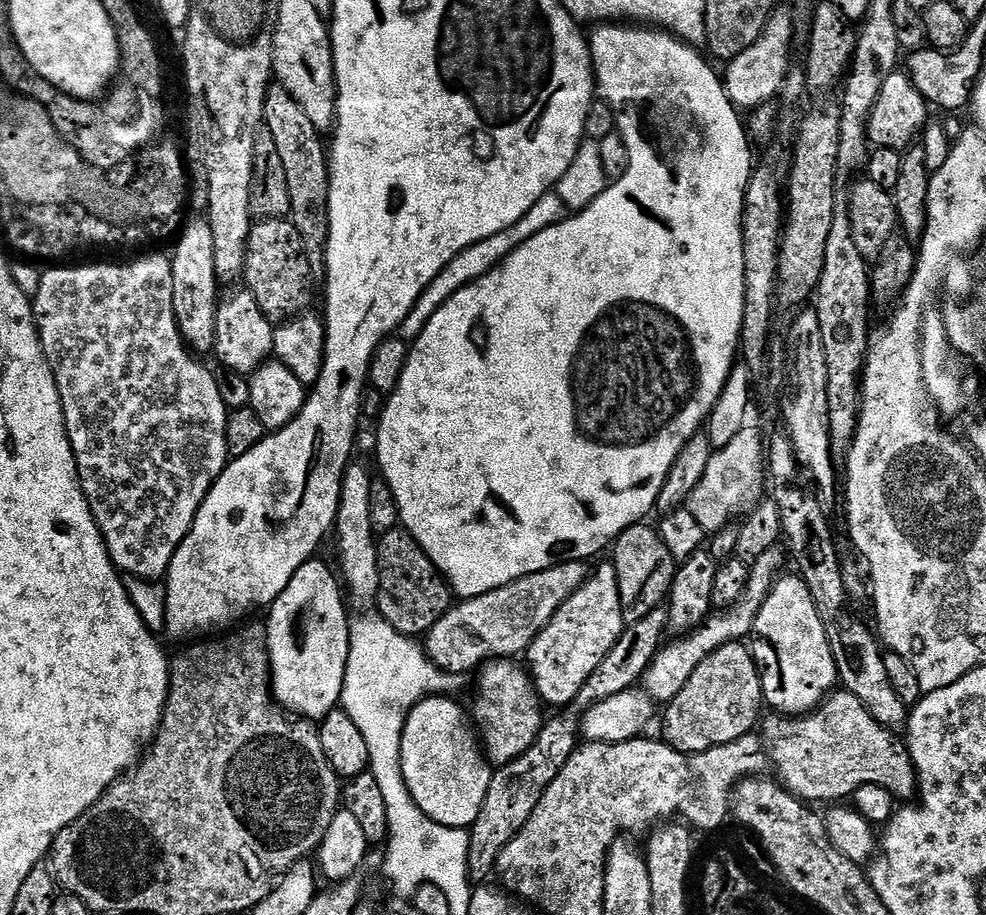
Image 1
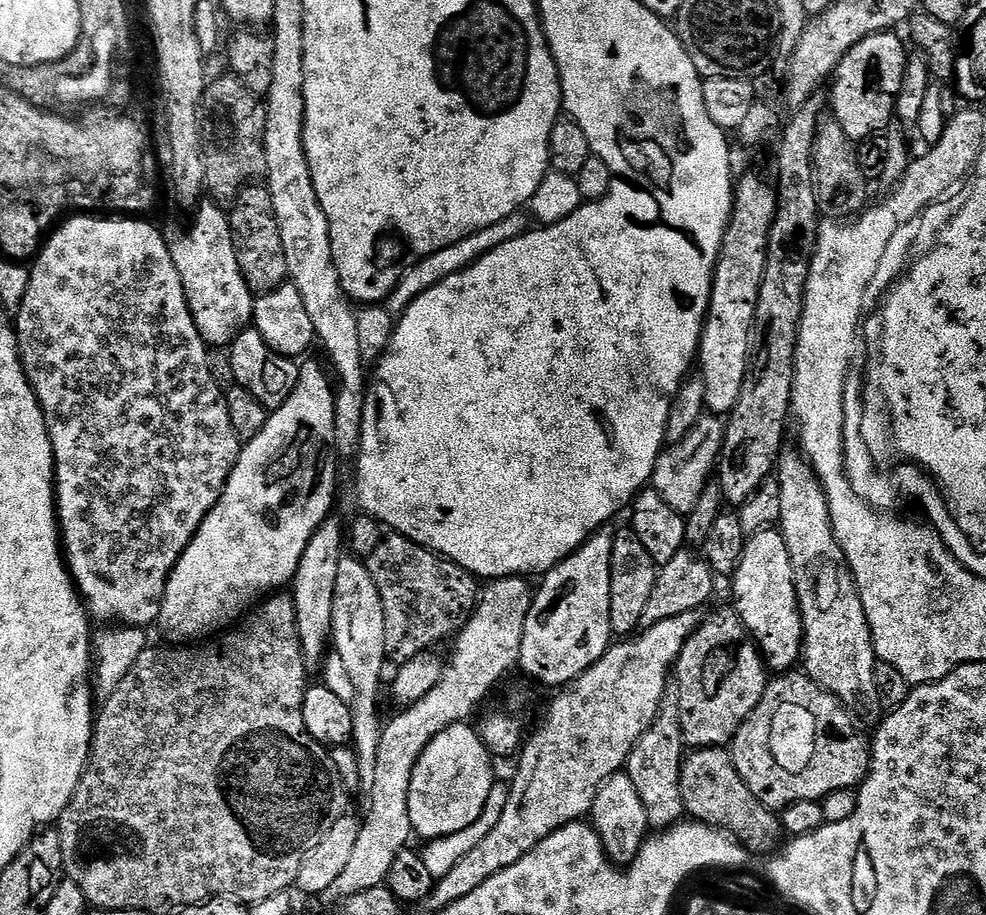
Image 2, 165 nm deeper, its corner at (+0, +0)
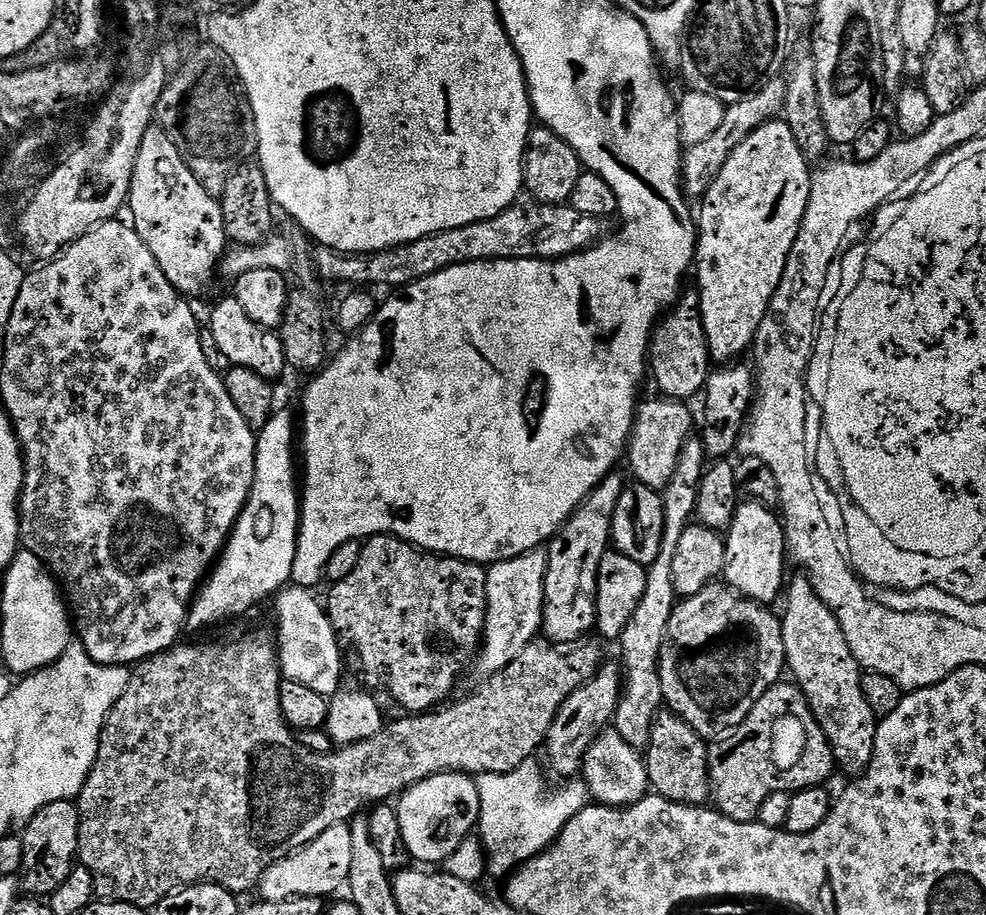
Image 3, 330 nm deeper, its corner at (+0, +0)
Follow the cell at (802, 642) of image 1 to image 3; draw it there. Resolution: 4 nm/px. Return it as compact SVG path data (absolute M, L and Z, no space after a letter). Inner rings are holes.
M759 502L741 503L734 522L726 533L726 566L723 579L729 588L736 589L751 600L768 606L771 600L781 599L786 588L784 556L786 560L785 525L773 509Z

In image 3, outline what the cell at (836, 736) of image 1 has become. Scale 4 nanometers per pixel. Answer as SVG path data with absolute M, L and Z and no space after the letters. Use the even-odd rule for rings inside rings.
M792 682L775 684L766 694L762 694L760 703L750 710L750 714L737 728L727 733L725 740L717 739L708 749L708 769L712 779L711 799L716 800L715 807L725 816L739 824L751 824L759 817L762 802L770 798L772 792L800 792L804 788L818 788L827 785L832 771L837 771L836 755L832 753L832 744L818 726L805 734L800 740L800 708L808 708L804 691Z

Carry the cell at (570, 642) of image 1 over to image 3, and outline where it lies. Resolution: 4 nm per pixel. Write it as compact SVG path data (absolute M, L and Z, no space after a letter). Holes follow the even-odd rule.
M614 470L577 506L576 513L560 527L547 545L548 570L542 632L553 644L585 639L596 628L599 566L610 549L614 506L618 506L618 498L622 498L625 487L623 474L620 470Z

